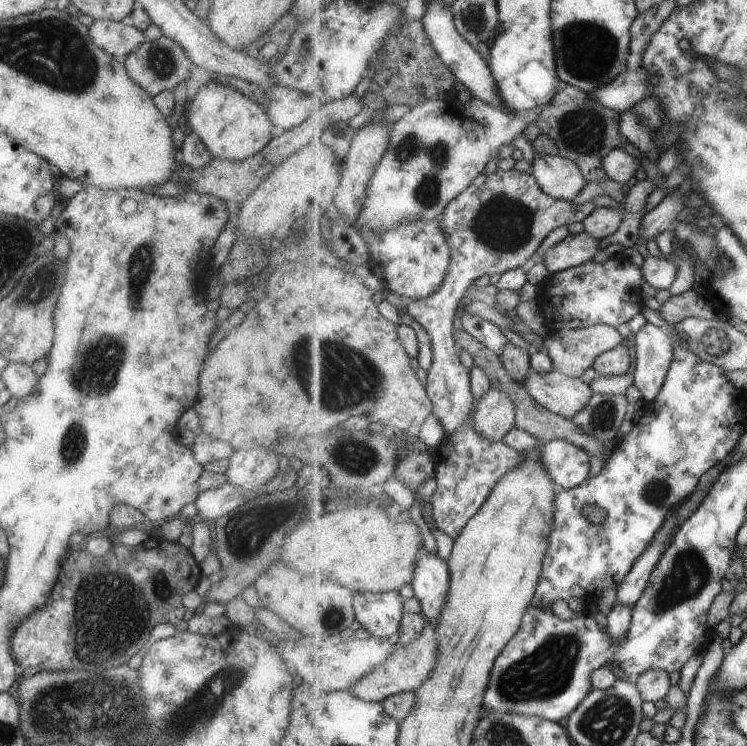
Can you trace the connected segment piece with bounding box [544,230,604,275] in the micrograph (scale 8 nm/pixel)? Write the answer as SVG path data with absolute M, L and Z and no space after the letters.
M586 230L578 234L569 233L561 243L546 252L544 262L550 275L556 274L594 260L598 252L604 251L600 246L600 239Z

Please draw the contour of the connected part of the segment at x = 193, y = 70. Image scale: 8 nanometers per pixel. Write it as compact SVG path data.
M164 35L138 46L128 54L124 66L129 77L153 97L163 90L172 91L181 82L188 81L198 74L196 65L189 59L184 48Z

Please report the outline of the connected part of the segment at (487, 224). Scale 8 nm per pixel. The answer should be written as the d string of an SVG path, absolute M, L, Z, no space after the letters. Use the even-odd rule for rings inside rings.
M498 168L495 173L492 173L491 175L482 173L475 181L472 186L469 186L458 198L455 198L454 201L451 202L450 205L448 205L448 208L445 210L444 216L443 216L443 229L444 232L449 236L448 240L450 243L450 246L453 250L452 255L452 262L448 271L448 274L446 275L446 280L444 280L443 285L439 288L439 291L436 292L436 294L432 294L432 296L427 296L423 299L411 299L410 297L392 292L390 290L380 290L381 292L384 292L384 296L386 296L386 300L388 300L390 303L392 303L396 308L398 308L399 311L406 311L407 313L410 313L411 315L414 315L416 317L416 320L419 320L425 327L428 332L432 335L433 340L433 349L434 349L434 366L427 370L427 383L426 390L430 393L430 398L432 398L432 402L434 402L434 412L432 412L433 416L442 424L444 425L444 428L446 428L446 432L448 432L448 446L442 446L440 448L440 461L437 462L437 482L438 482L438 488L437 491L433 494L432 498L430 499L430 502L432 502L432 505L434 506L434 520L436 521L436 524L438 524L438 528L445 533L447 533L449 536L454 538L455 540L462 534L462 531L468 526L468 523L472 518L474 518L474 515L486 504L486 501L488 500L488 497L491 495L491 492L494 490L494 487L500 482L500 479L503 476L506 476L514 467L517 467L520 463L523 463L525 461L525 458L527 457L526 454L523 452L520 452L519 450L516 450L515 448L512 448L505 440L500 442L494 442L493 440L490 440L487 436L484 436L483 434L480 434L480 431L477 429L477 422L476 422L476 413L477 413L477 406L478 403L476 402L476 390L472 390L472 370L469 369L463 361L462 358L462 351L460 350L460 347L458 346L456 333L454 332L454 324L456 324L457 317L456 314L458 314L459 311L461 311L460 303L463 299L465 299L466 296L470 293L470 290L474 288L474 282L478 280L478 277L480 276L486 276L488 274L490 277L492 277L494 280L500 276L502 276L504 273L507 273L509 270L517 269L518 267L528 267L531 264L531 260L538 252L538 248L544 244L544 240L558 228L558 226L564 226L572 224L573 222L584 222L596 209L596 204L594 204L593 201L589 201L587 203L583 203L581 205L576 206L573 201L567 201L564 199L557 199L554 198L551 194L548 194L547 191L543 189L543 186L540 184L539 178L535 175L533 172L532 174L528 174L526 172L522 172L520 170L516 170L516 168L504 171L502 168Z

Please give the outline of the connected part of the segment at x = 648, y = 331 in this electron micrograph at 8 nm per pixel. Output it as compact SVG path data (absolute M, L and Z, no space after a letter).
M648 323L636 336L637 369L635 371L635 385L644 393L646 401L655 401L664 388L675 357L676 343L682 340L682 335L671 334L659 325Z

